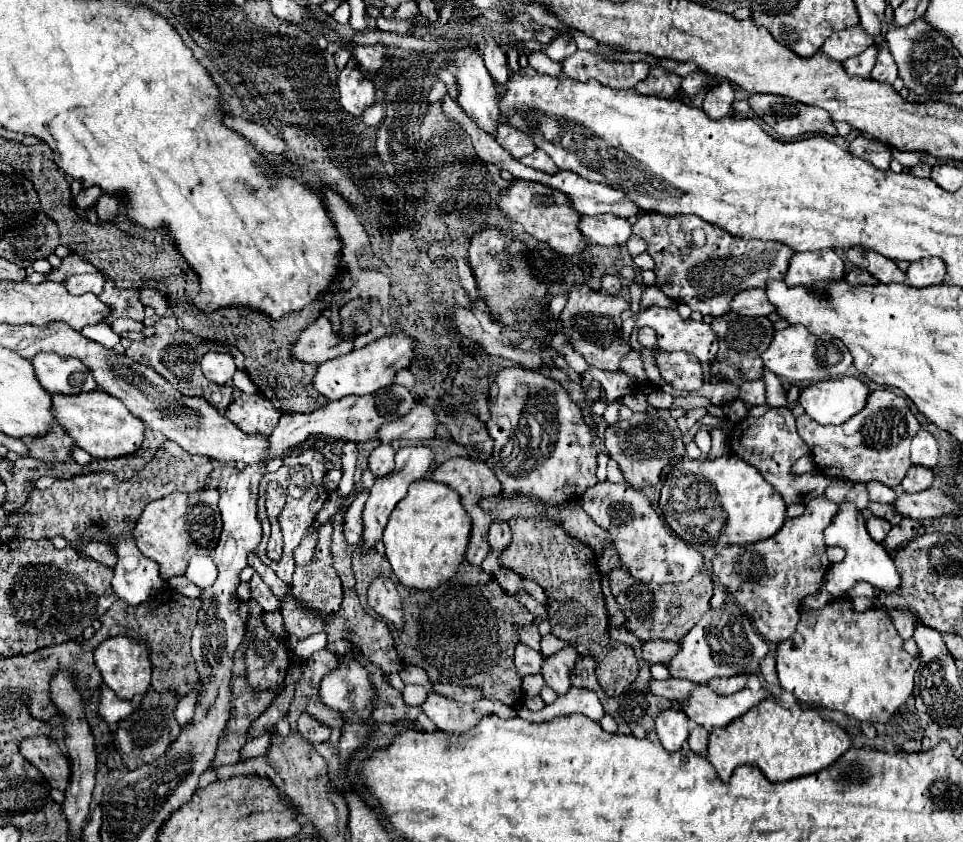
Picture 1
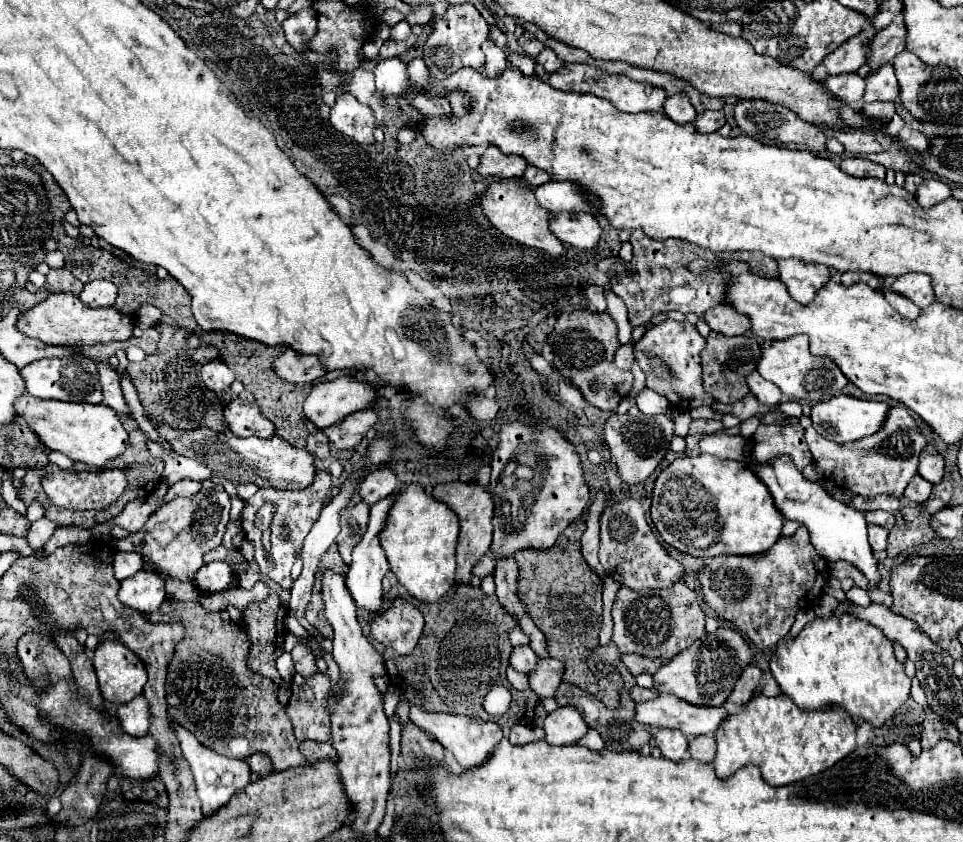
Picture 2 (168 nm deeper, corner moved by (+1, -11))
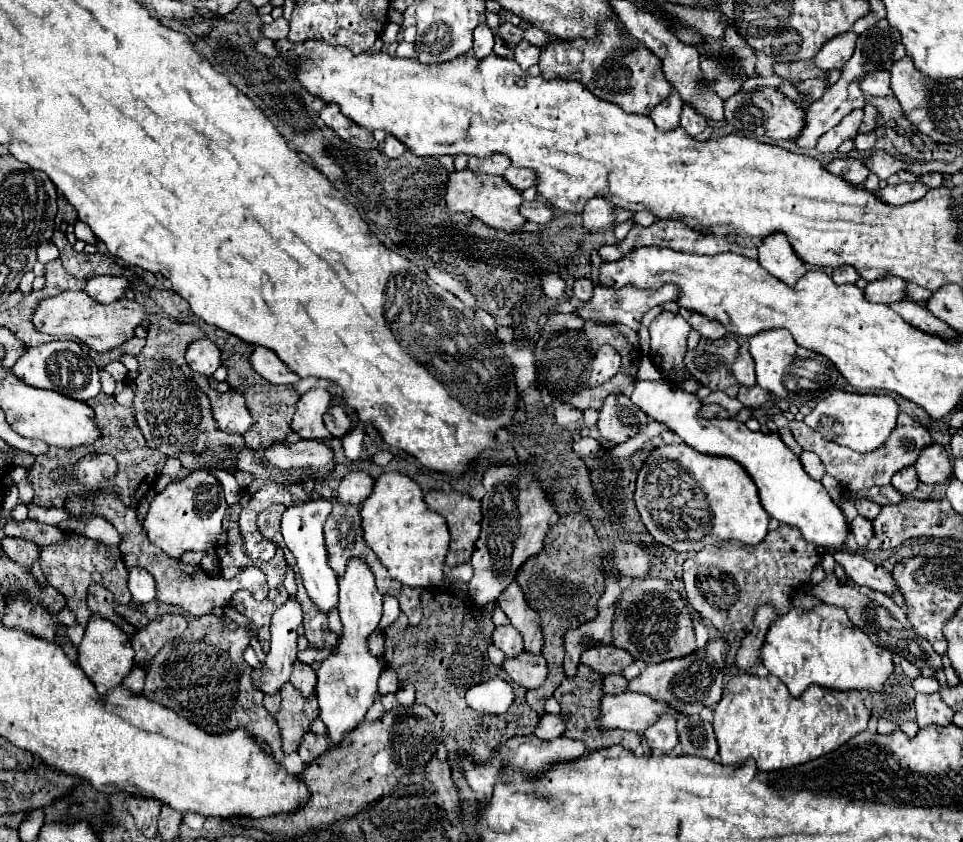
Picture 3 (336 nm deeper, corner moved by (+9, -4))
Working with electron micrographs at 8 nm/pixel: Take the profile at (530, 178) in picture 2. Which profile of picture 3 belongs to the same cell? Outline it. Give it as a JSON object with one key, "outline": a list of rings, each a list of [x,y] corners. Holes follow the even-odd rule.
{"outline":[[[508,167],[504,173],[504,179],[514,185],[516,189],[524,191],[530,189],[532,185],[536,185],[536,173],[532,169],[518,169],[518,167]]]}

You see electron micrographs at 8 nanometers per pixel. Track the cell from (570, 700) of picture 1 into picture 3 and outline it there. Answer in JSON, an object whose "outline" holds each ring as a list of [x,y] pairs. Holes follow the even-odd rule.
{"outline":[[[546,713],[546,715],[540,719],[540,723],[536,725],[534,733],[536,733],[540,739],[554,739],[554,737],[564,735],[566,723],[568,723],[568,717],[564,717],[562,713],[558,713],[558,715]]]}

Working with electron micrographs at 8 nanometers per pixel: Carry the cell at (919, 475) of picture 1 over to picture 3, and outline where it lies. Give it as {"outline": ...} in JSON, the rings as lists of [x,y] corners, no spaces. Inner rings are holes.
{"outline":[[[904,467],[900,473],[896,473],[896,477],[892,477],[892,485],[894,485],[904,497],[912,495],[912,493],[916,491],[918,483],[920,483],[920,481],[918,481],[918,475],[916,475],[914,467]]]}

